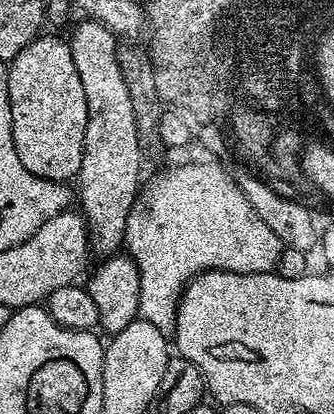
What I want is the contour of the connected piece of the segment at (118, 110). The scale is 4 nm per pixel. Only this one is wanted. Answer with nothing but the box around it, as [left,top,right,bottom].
[68,19,144,258]

